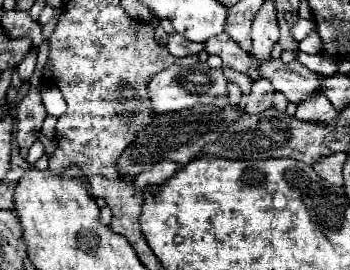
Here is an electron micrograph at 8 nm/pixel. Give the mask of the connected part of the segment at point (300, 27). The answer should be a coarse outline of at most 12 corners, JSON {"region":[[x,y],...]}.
{"region":[[297,19],[291,35],[297,41],[305,39],[315,29],[313,19]]}

